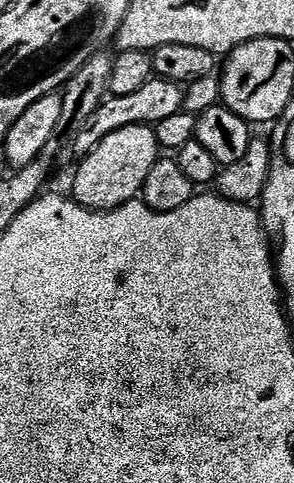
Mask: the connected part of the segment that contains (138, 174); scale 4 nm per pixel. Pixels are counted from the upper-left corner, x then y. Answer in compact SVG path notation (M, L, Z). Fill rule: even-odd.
M142 123L117 129L78 160L79 168L75 171L75 180L71 183L70 194L75 202L90 211L111 211L126 203L140 198L145 177L149 169L161 157L161 148L155 136L154 126Z

